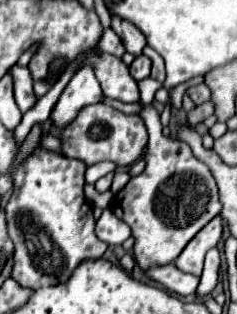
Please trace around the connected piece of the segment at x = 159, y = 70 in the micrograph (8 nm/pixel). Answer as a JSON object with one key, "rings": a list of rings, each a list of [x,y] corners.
{"rings":[[[145,47],[145,49],[143,49],[143,53],[145,53],[145,55],[147,55],[151,61],[153,61],[153,71],[151,71],[151,77],[163,83],[166,78],[165,63],[163,63],[163,57],[161,57],[157,51],[153,51],[151,47]]]}

